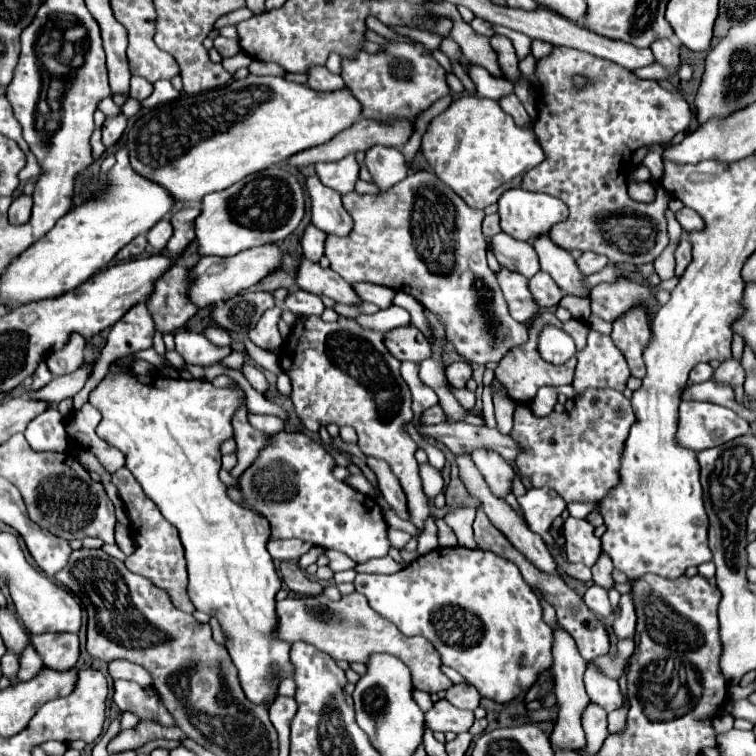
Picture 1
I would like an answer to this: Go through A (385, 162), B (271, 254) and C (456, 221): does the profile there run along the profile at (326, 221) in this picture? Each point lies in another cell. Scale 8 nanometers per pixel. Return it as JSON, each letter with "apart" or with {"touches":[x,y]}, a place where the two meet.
{"A":"apart","B":"apart","C":{"touches":[351,218]}}

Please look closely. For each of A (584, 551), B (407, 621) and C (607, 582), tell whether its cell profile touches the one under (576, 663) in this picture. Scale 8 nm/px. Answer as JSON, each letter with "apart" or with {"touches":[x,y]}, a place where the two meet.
{"A":"apart","B":{"touches":[550,649]},"C":"apart"}

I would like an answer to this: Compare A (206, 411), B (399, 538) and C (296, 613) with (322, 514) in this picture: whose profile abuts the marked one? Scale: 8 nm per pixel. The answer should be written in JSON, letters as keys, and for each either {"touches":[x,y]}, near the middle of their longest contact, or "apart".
{"A":{"touches":[269,525]},"B":{"touches":[388,538]},"C":"apart"}

